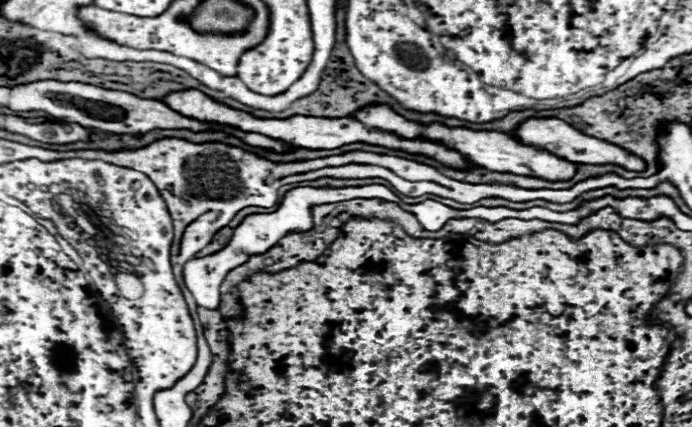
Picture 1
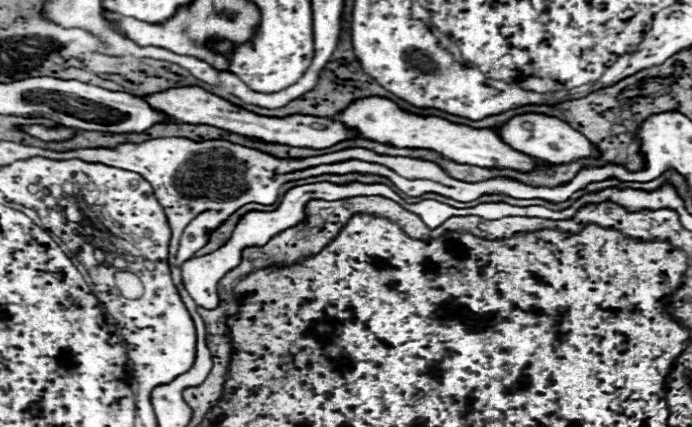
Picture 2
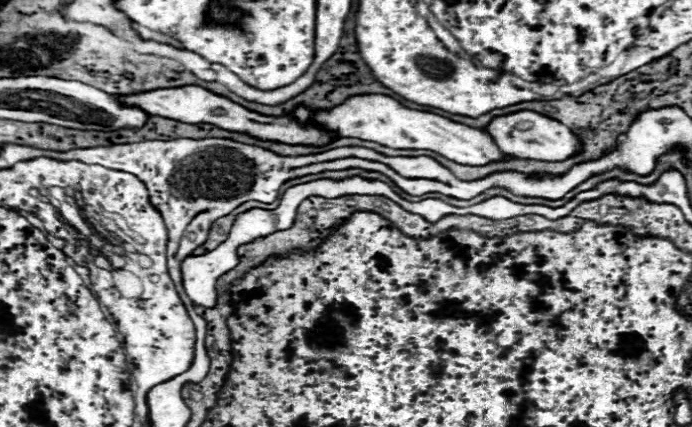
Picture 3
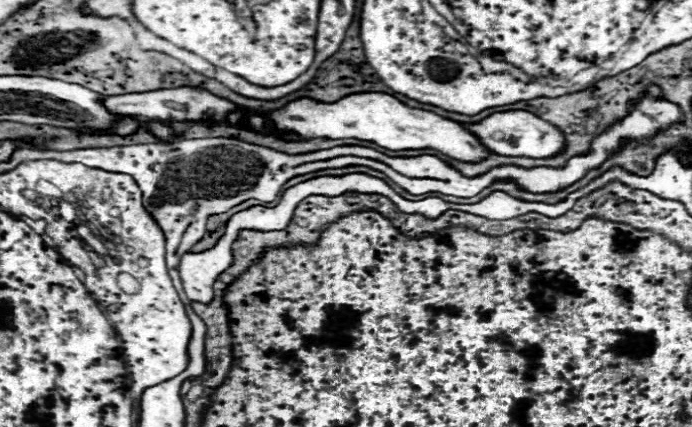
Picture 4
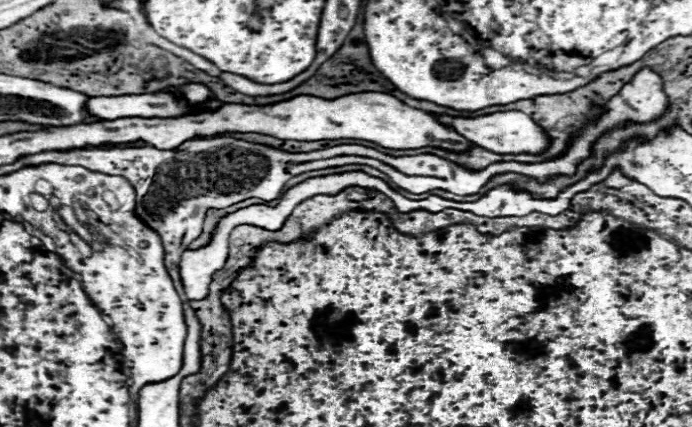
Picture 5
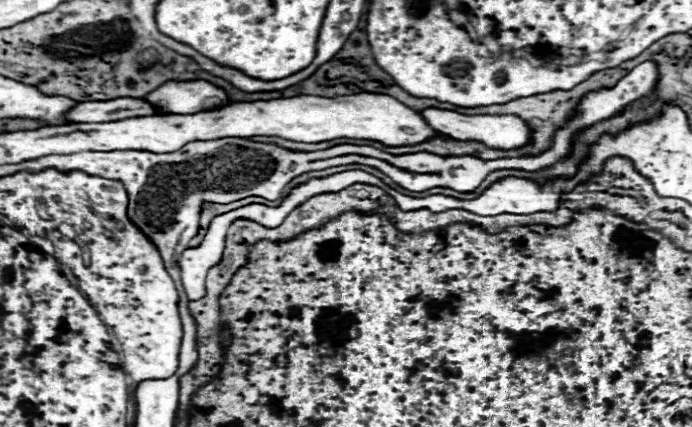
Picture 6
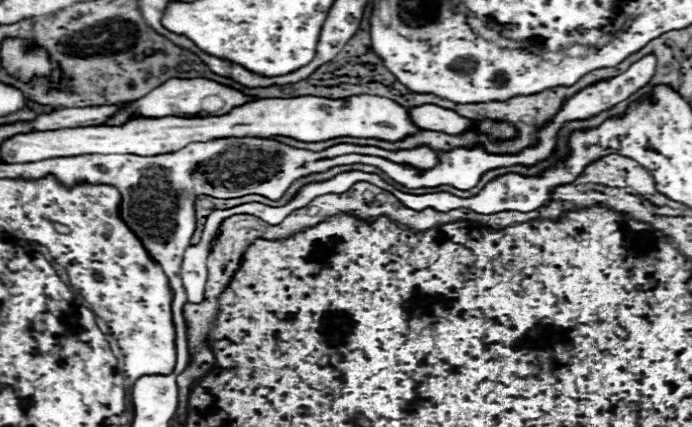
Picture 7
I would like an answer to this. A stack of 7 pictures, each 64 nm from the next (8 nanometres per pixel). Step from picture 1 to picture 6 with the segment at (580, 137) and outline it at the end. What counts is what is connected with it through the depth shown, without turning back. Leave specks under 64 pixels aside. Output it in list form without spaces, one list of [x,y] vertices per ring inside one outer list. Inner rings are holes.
[[[426,108],[422,110],[422,116],[426,118],[426,122],[436,128],[438,132],[452,136],[456,140],[474,140],[474,142],[482,142],[488,148],[494,150],[512,150],[512,148],[522,148],[526,146],[532,136],[530,136],[530,126],[526,124],[526,120],[518,118],[518,116],[464,116],[458,112],[450,112],[450,110],[436,110],[436,108]]]

